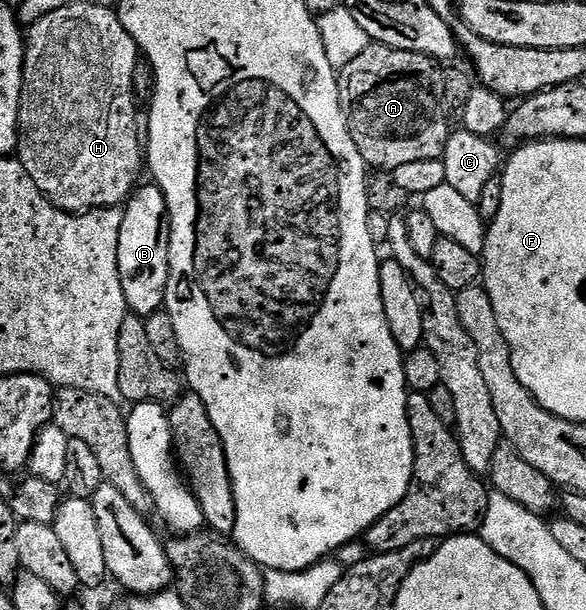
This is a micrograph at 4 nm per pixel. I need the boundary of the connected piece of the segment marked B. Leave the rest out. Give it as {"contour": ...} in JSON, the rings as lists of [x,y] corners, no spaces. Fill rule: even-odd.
{"contour":[[[156,183],[142,184],[123,206],[123,223],[119,227],[119,275],[123,283],[126,306],[144,319],[158,312],[165,303],[165,288],[169,278],[169,208],[167,199]]]}

